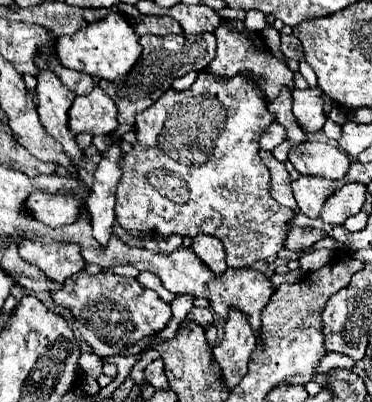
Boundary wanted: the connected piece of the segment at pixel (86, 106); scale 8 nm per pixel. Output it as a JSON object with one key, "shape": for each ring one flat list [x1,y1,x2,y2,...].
{"shape":[[94,86,94,90,88,96,76,96,68,114,70,114,70,130,74,134,88,132,92,136,98,134,108,136,120,126,116,118,118,108,114,100,98,86]]}

